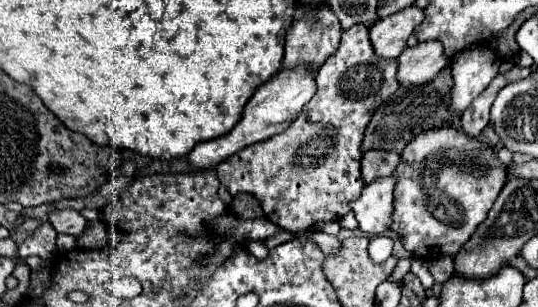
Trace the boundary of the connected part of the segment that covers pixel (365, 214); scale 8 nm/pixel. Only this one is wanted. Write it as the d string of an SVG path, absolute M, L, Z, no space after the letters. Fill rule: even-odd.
M394 177L376 179L362 189L362 195L352 203L360 231L368 237L386 233L392 225L392 203L394 203Z

